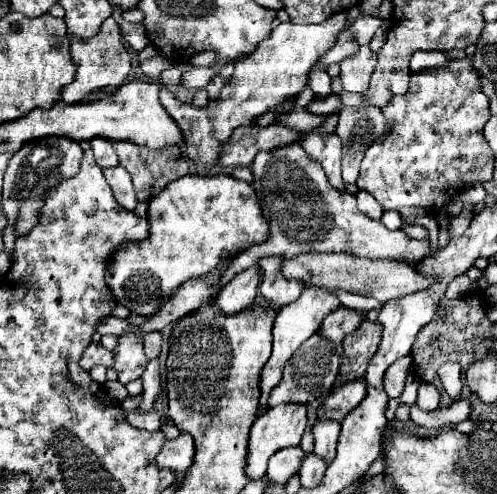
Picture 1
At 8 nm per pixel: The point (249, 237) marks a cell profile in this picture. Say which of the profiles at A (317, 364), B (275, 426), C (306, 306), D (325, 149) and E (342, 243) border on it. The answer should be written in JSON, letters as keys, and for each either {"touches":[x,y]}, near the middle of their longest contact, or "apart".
{"A":"apart","B":"apart","C":"apart","D":"apart","E":{"touches":[264,218]}}

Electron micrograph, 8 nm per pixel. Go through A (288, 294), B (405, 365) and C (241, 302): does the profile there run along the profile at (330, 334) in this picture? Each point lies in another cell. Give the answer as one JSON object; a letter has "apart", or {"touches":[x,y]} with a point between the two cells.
{"A":"apart","B":"apart","C":"apart"}

